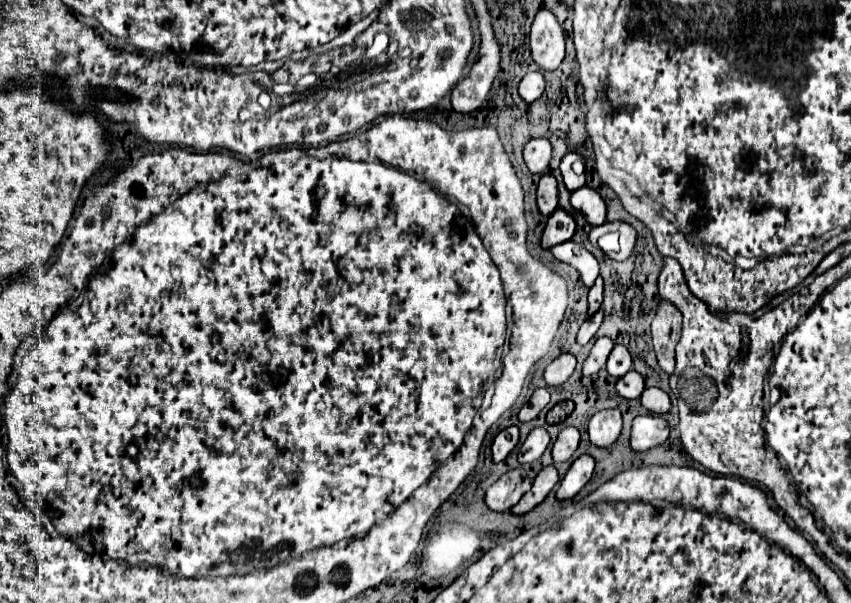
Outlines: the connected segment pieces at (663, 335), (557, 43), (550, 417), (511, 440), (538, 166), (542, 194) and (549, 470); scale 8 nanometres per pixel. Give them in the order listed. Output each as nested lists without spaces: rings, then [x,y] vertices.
[[[659,302],[651,324],[651,336],[659,366],[671,374],[675,368],[675,346],[681,336],[681,312],[671,302]]]
[[[539,10],[533,20],[531,54],[541,70],[555,70],[565,58],[565,36],[551,10]]]
[[[561,402],[547,412],[547,424],[559,424],[573,412],[573,402]]]
[[[509,426],[505,430],[501,430],[495,440],[493,440],[493,462],[501,462],[509,456],[509,452],[517,446],[519,442],[519,428],[517,426]]]
[[[533,138],[533,140],[529,140],[525,144],[525,152],[523,152],[529,172],[541,174],[549,166],[551,154],[553,154],[553,146],[551,146],[551,142],[547,138]]]
[[[543,174],[537,184],[537,206],[543,216],[549,216],[557,208],[557,180],[551,174]]]
[[[545,466],[545,468],[537,474],[537,478],[535,478],[531,490],[527,492],[527,496],[523,496],[523,500],[519,500],[519,504],[515,504],[515,508],[511,508],[511,512],[513,512],[513,514],[525,514],[525,512],[529,512],[529,510],[535,508],[539,502],[545,500],[545,496],[553,490],[553,486],[555,486],[557,482],[559,482],[557,468],[555,468],[555,466]]]

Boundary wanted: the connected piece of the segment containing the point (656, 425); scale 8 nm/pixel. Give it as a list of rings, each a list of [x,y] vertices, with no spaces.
[[[645,414],[633,420],[633,432],[631,432],[633,450],[645,452],[649,448],[663,444],[667,438],[669,438],[669,424],[661,416]]]

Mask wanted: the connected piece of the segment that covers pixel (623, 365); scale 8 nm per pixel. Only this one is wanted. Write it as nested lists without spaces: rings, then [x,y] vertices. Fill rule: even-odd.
[[[617,344],[613,350],[611,350],[611,356],[607,360],[607,372],[615,378],[621,378],[623,374],[627,374],[631,370],[631,354],[627,352],[625,346]]]

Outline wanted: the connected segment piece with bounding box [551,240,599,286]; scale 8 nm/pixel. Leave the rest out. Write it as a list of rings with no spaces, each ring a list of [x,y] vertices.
[[[567,240],[567,242],[561,242],[561,244],[553,246],[551,254],[557,260],[567,262],[573,268],[577,268],[585,286],[591,286],[595,282],[595,278],[599,276],[599,262],[597,262],[597,258],[585,246],[577,244],[573,240]]]

